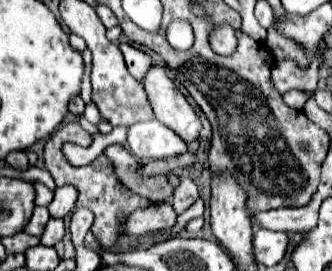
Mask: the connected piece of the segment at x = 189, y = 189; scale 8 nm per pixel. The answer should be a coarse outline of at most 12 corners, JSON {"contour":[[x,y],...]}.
{"contour":[[180,175],[174,189],[172,207],[182,213],[198,198],[196,184]]}

